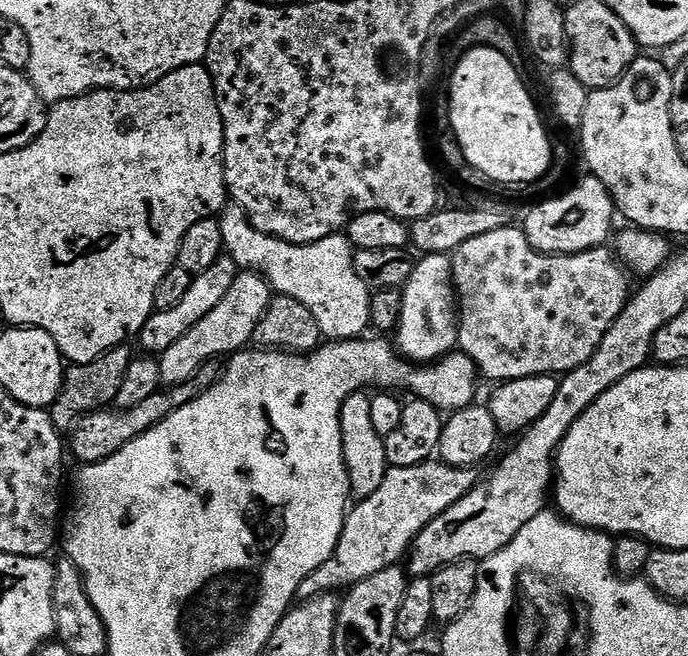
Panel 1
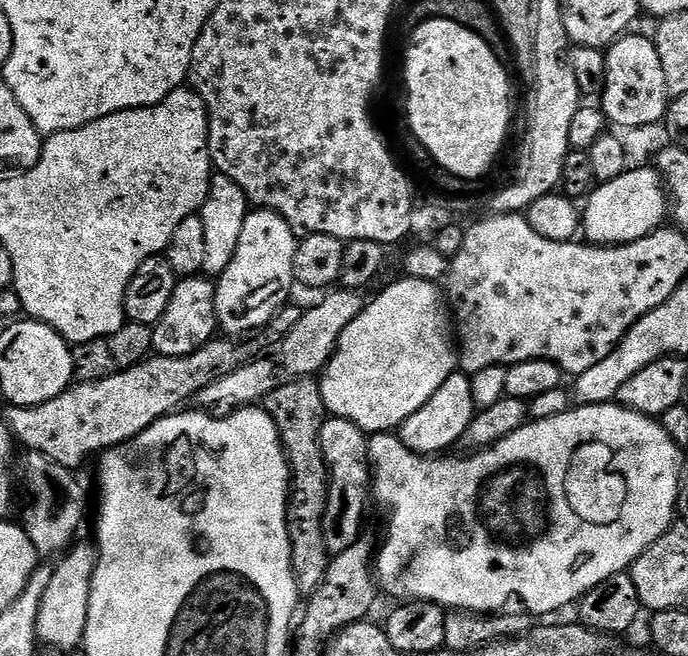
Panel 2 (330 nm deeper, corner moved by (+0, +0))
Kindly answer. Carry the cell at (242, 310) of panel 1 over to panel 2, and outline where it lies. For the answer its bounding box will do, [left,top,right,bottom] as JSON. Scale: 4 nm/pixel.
[215,211,297,338]

